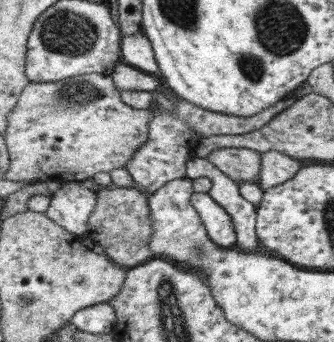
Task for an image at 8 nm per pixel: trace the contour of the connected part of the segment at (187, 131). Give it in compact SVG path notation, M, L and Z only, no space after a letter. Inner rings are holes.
M292 94L279 101L275 105L254 114L253 116L233 116L232 114L221 114L205 110L199 106L189 104L177 97L173 102L175 112L169 112L157 106L147 108L150 110L151 118L148 124L148 133L143 146L140 146L132 158L125 163L124 170L132 178L131 188L136 189L143 197L148 199L150 193L155 192L166 182L175 179L187 178L185 174L186 162L191 157L191 150L200 138L213 137L217 135L245 134L261 128L274 115L283 112L287 107L295 103L296 97Z

